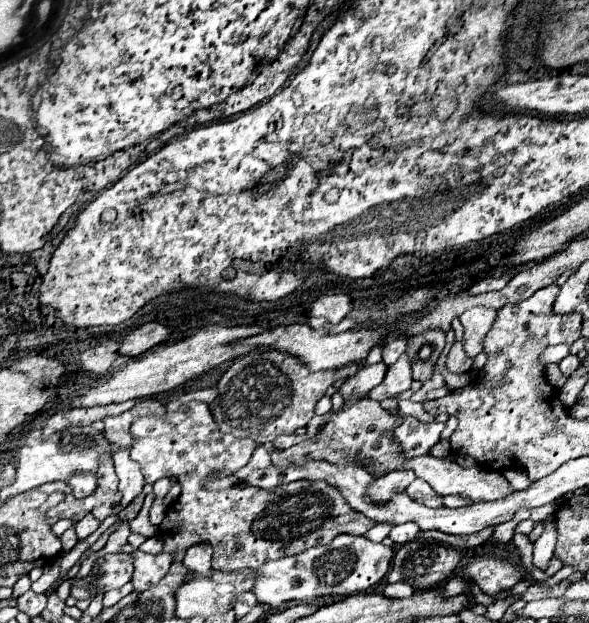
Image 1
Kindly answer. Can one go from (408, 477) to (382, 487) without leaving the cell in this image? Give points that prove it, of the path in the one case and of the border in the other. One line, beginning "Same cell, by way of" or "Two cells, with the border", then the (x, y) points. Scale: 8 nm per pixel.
Same cell, by way of (395, 479)

